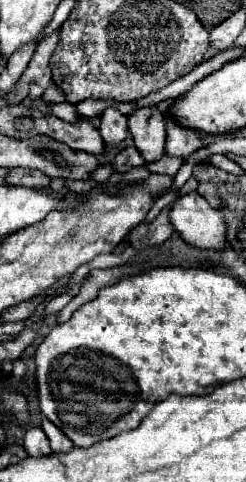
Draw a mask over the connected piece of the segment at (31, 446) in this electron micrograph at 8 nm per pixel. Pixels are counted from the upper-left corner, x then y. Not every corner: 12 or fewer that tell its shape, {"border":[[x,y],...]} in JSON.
{"border":[[40,427],[24,435],[24,449],[30,457],[50,455],[50,441]]}

